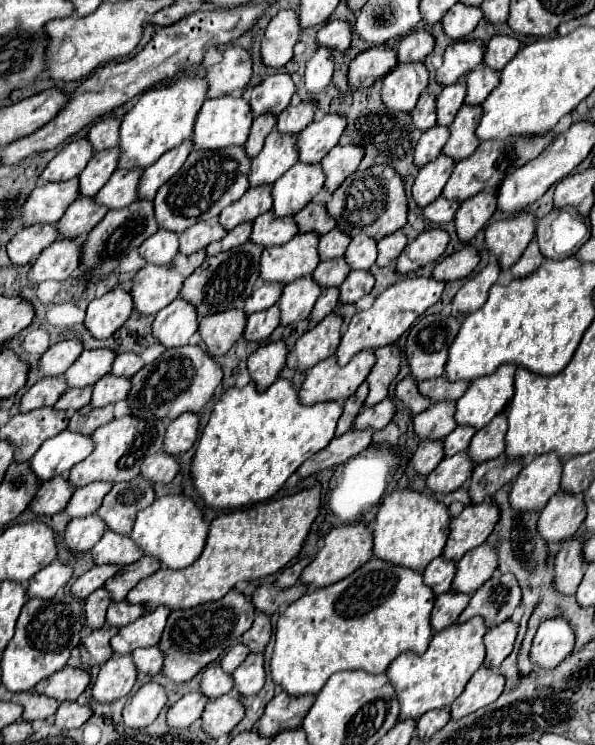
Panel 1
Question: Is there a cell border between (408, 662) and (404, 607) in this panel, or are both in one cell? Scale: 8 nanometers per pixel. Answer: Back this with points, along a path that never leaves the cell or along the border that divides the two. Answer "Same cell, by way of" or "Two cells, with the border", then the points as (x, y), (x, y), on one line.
Two cells, with the border (387, 672), (389, 665), (401, 653), (405, 651), (414, 651), (418, 654), (425, 653), (434, 637), (434, 632)

